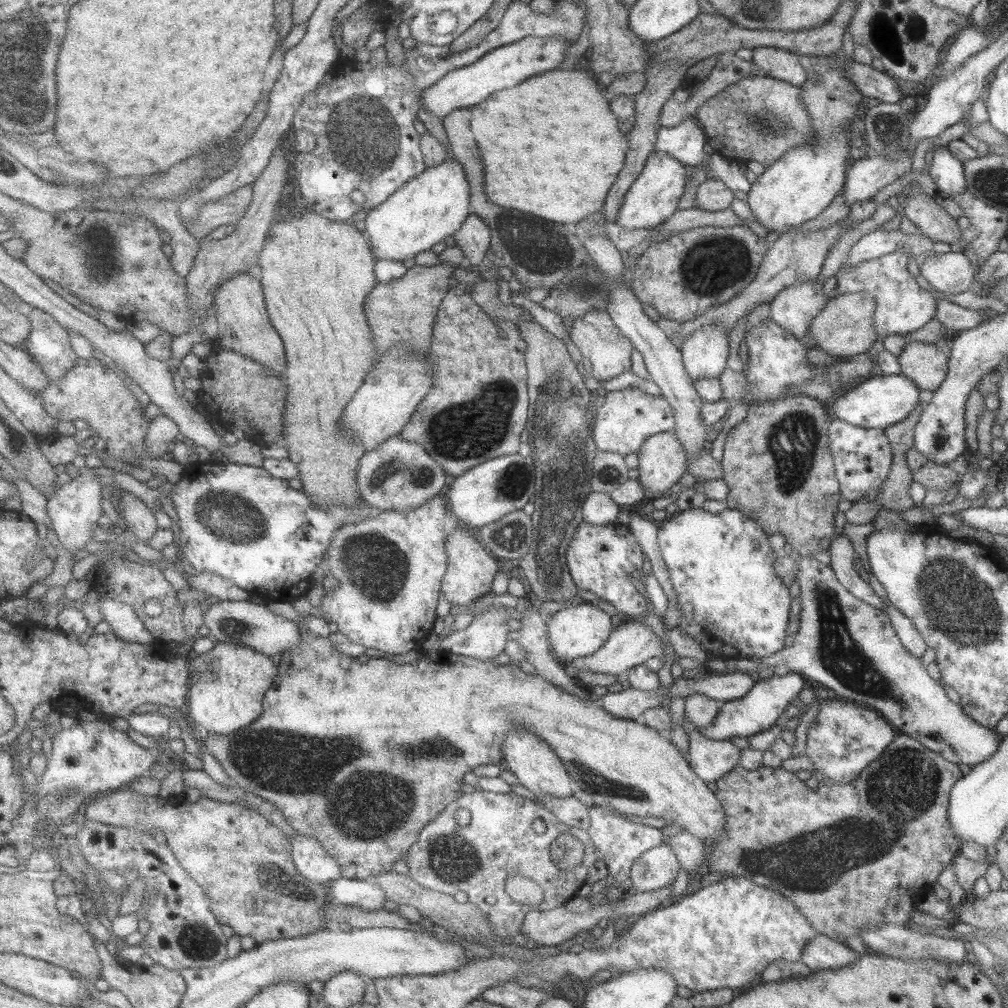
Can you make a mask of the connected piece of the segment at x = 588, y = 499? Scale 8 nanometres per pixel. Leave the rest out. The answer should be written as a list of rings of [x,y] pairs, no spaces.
[[[604,492],[590,493],[582,500],[582,520],[592,525],[615,523],[621,507]]]

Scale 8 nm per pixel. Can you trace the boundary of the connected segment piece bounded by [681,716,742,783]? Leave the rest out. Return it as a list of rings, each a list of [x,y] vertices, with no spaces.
[[[682,718],[683,731],[688,736],[689,768],[705,783],[716,782],[738,764],[742,749],[727,739],[717,740],[702,735],[687,720]]]

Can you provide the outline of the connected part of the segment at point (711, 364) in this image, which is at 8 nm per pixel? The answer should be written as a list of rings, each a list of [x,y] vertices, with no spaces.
[[[701,326],[701,328],[679,346],[681,362],[687,378],[692,382],[697,378],[719,377],[726,369],[729,344],[728,334],[721,326]]]

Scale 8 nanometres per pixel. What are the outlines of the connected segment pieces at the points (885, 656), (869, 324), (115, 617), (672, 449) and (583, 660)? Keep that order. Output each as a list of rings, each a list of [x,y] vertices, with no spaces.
[[[794,555],[794,565],[795,582],[799,586],[800,617],[793,642],[790,646],[783,646],[777,652],[759,659],[755,657],[726,659],[725,666],[728,672],[739,671],[754,676],[761,666],[773,668],[777,664],[784,664],[789,671],[798,672],[815,686],[833,690],[833,694],[843,696],[847,700],[863,702],[865,707],[879,713],[899,732],[914,738],[930,751],[940,754],[945,760],[957,766],[960,764],[970,768],[977,766],[978,762],[984,761],[998,749],[1000,741],[997,739],[997,733],[975,722],[964,713],[959,704],[947,698],[941,684],[927,675],[920,657],[913,656],[904,649],[888,616],[882,610],[855,598],[848,590],[845,590],[845,587],[837,581],[829,565],[814,558],[797,555]]]
[[[841,294],[829,298],[825,307],[819,311],[819,314],[807,327],[807,332],[813,340],[813,345],[809,348],[823,350],[829,356],[839,358],[839,361],[867,354],[878,338],[873,328],[873,311],[875,311],[875,302],[869,294]]]
[[[104,596],[100,607],[104,612],[104,620],[109,623],[111,630],[125,642],[152,644],[157,641],[132,606]]]
[[[672,432],[649,436],[636,453],[637,480],[652,496],[665,492],[686,472],[687,456]]]
[[[646,617],[623,619],[623,622],[612,630],[611,636],[595,653],[571,660],[568,667],[572,672],[587,669],[594,673],[610,674],[615,677],[631,667],[644,664],[648,658],[661,656],[663,644],[660,638],[645,625],[645,619]]]

